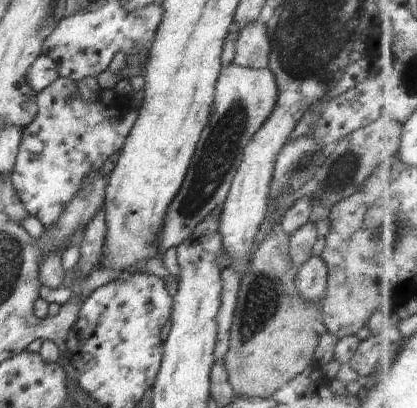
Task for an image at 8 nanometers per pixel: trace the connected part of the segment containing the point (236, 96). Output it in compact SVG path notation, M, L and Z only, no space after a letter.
M234 63L221 68L215 84L209 124L203 128L203 133L195 146L191 166L181 184L181 190L169 204L167 218L163 218L163 228L159 230L161 253L164 254L169 248L177 247L187 240L195 226L216 208L222 210L235 174L241 166L247 142L250 142L251 136L259 132L263 122L269 118L277 98L279 88L270 69L251 70Z

